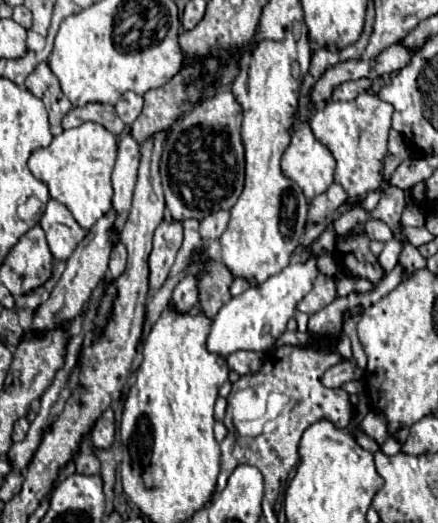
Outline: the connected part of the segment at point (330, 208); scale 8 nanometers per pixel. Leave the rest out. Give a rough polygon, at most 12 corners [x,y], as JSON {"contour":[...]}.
{"contour":[[333,183],[309,205],[309,223],[323,223],[345,203],[341,185]]}

